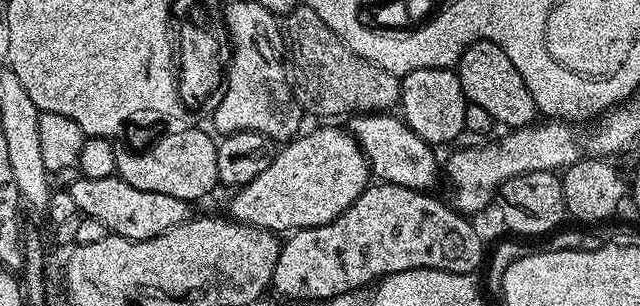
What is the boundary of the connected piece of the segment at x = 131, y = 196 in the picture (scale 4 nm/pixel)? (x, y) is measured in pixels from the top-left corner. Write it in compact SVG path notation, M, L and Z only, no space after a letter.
M116 174L107 178L81 176L73 185L68 185L67 190L82 217L90 216L99 222L103 222L106 233L122 236L128 240L150 240L175 226L186 223L191 216L189 213L190 205L186 201L171 198L171 194L151 194L151 190L135 190L135 186L131 186L131 182L127 182L122 176Z

